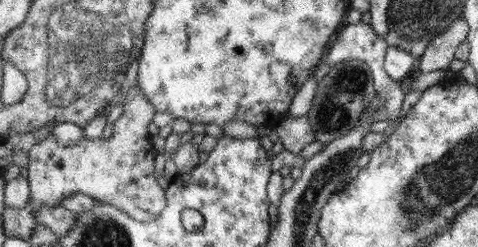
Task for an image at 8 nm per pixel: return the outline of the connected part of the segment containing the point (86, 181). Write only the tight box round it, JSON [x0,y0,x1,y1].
[27,82,166,222]

